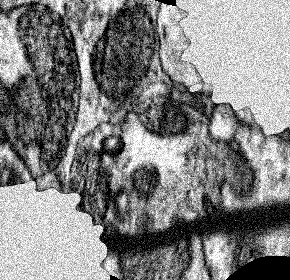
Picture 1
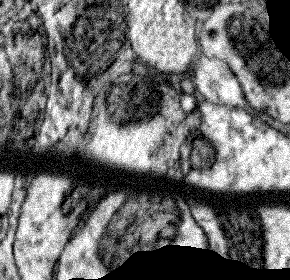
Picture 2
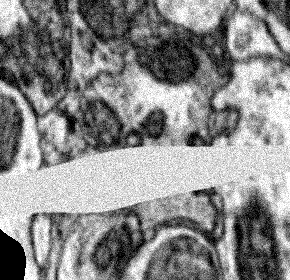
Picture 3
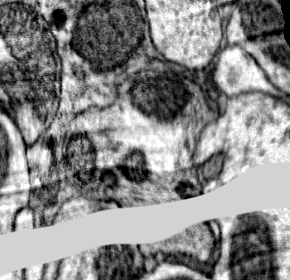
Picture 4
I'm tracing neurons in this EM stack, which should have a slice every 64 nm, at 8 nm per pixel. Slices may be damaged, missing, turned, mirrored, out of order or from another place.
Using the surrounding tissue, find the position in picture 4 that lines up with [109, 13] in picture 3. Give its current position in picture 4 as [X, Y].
[106, 42]

